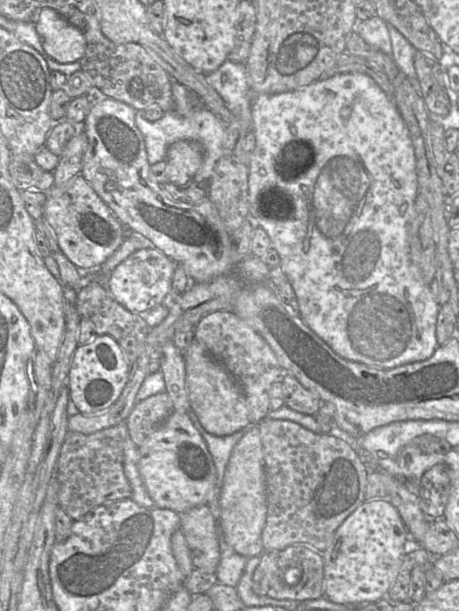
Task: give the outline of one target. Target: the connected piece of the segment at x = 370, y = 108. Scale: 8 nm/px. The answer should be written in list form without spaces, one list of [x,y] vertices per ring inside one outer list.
[[[228,59],[217,70],[206,74],[206,78],[234,116],[238,116],[242,109],[251,108],[252,130],[256,143],[248,173],[249,213],[256,219],[257,226],[269,235],[271,247],[278,252],[280,266],[293,286],[299,314],[306,325],[340,357],[373,368],[392,369],[430,358],[439,346],[436,340],[436,321],[440,306],[430,285],[425,282],[411,258],[410,216],[419,192],[418,177],[413,143],[406,123],[394,102],[373,78],[363,73],[337,74],[293,91],[258,96],[254,96],[250,88],[245,63],[236,63]]]

